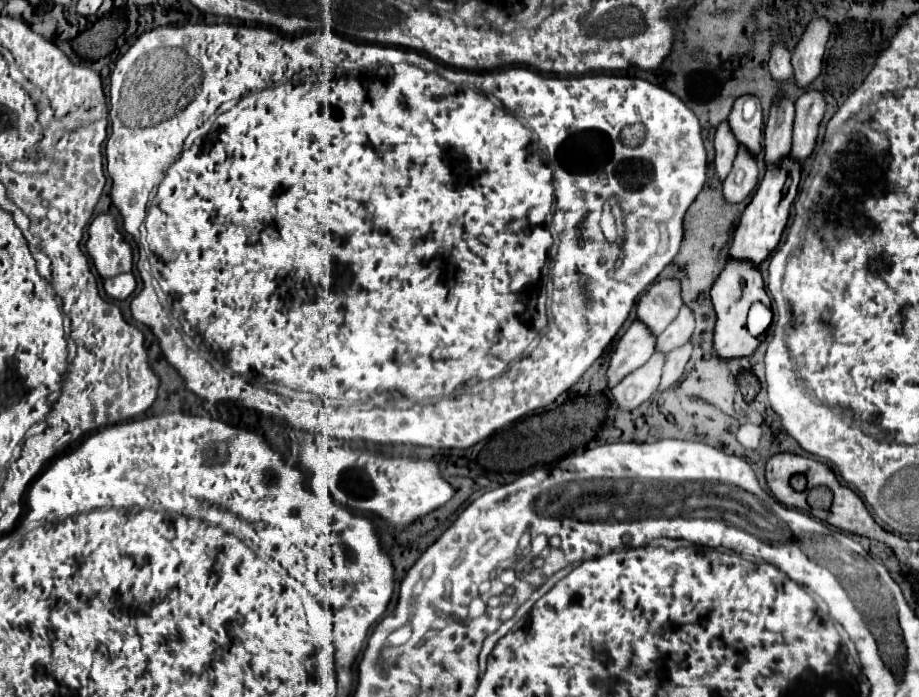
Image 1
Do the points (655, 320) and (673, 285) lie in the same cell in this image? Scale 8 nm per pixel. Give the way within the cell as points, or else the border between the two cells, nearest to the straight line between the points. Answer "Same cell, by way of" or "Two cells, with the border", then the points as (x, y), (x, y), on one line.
Same cell, by way of (665, 305)

